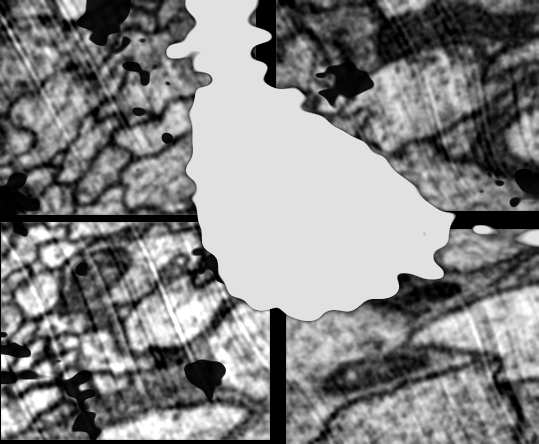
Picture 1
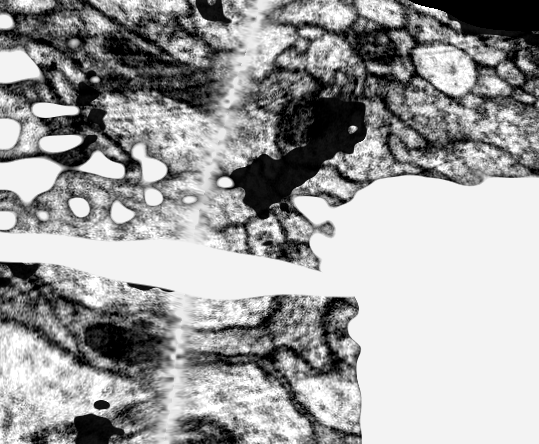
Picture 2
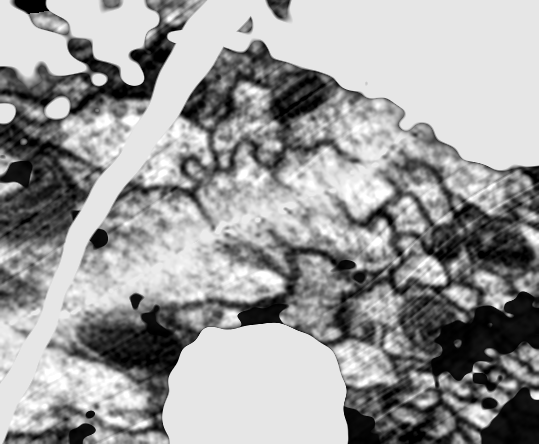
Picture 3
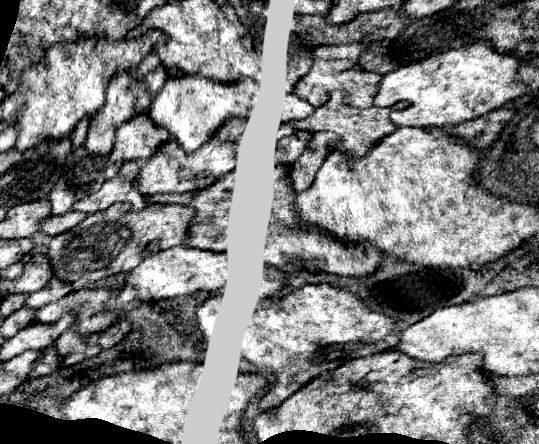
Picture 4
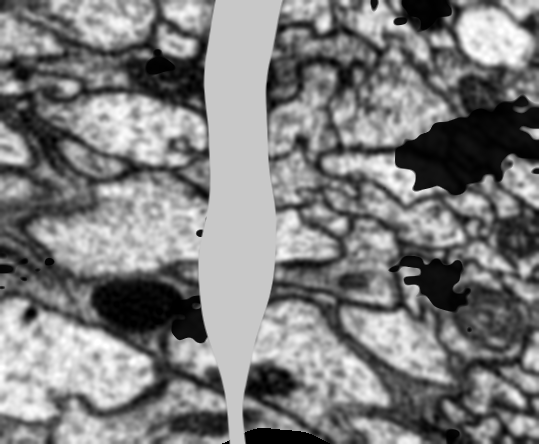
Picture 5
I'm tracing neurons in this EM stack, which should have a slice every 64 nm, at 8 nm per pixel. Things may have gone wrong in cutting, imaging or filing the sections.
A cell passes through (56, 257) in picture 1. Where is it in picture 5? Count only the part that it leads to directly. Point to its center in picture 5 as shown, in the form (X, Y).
(528, 292)

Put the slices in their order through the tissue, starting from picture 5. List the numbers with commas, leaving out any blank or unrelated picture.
5, 4, 3, 2, 1

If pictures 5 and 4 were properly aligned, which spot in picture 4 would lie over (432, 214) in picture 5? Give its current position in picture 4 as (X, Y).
(162, 163)

